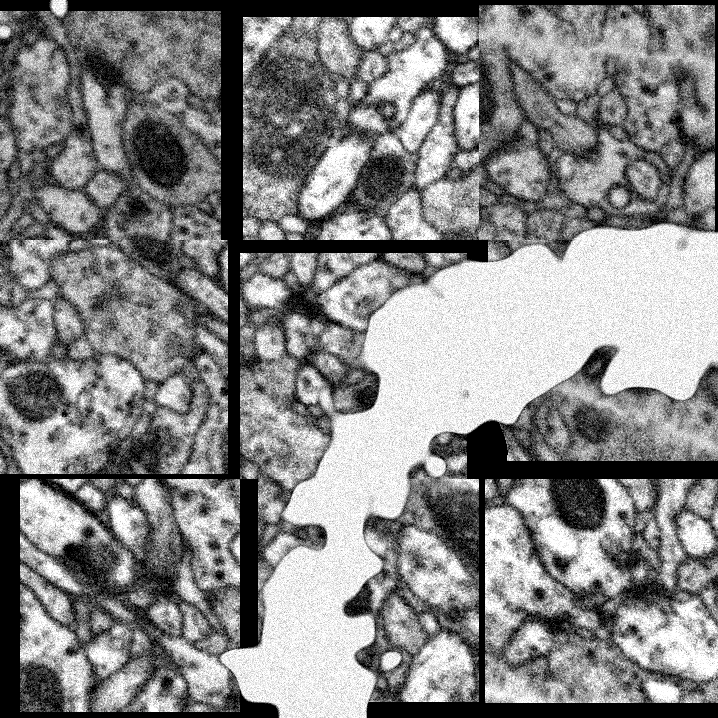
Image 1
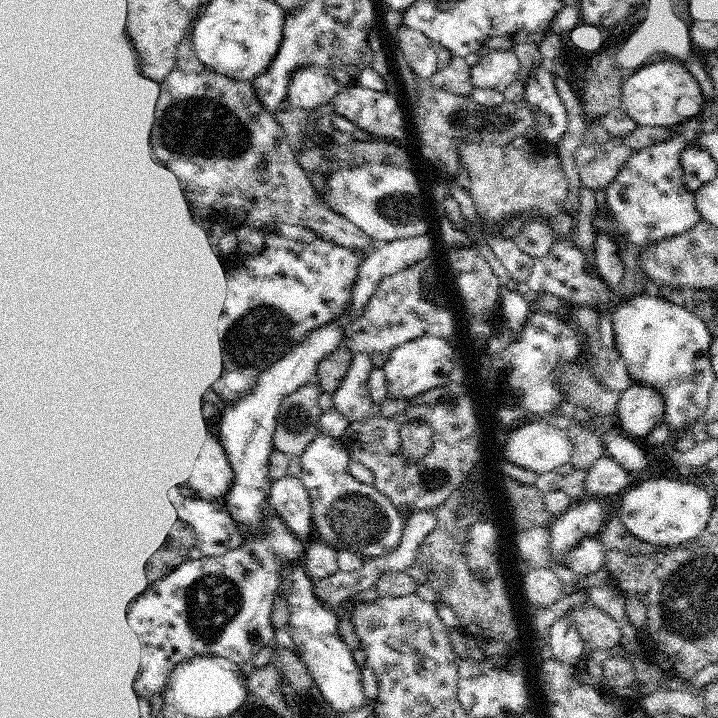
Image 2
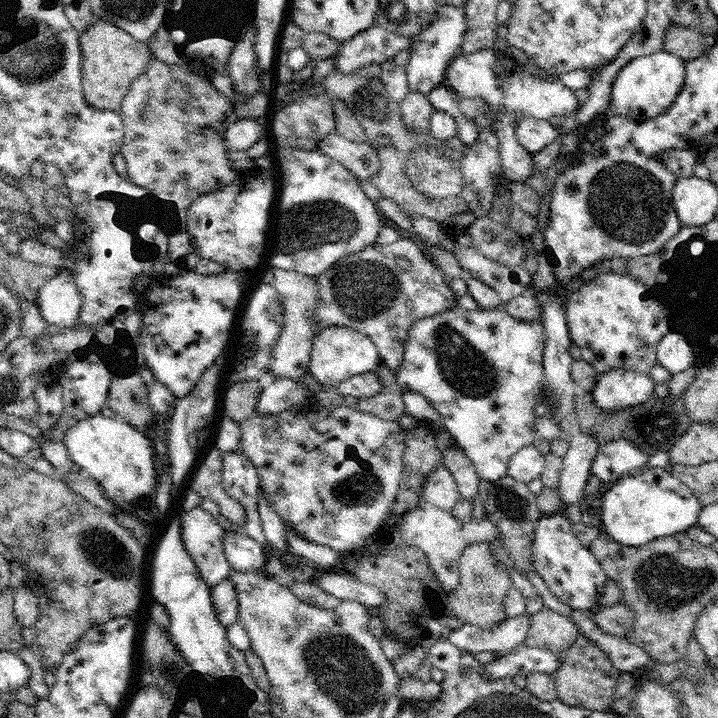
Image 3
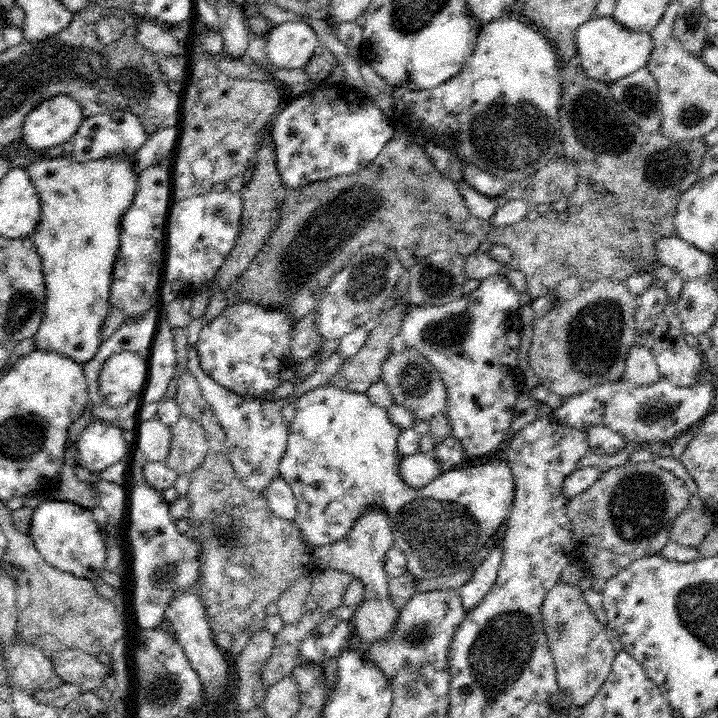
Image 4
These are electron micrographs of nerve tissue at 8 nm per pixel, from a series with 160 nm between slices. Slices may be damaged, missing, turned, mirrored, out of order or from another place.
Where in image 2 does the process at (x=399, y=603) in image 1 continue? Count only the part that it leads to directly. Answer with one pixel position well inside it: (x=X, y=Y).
(x=333, y=371)

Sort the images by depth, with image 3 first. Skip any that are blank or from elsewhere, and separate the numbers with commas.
3, 2, 1, 4

